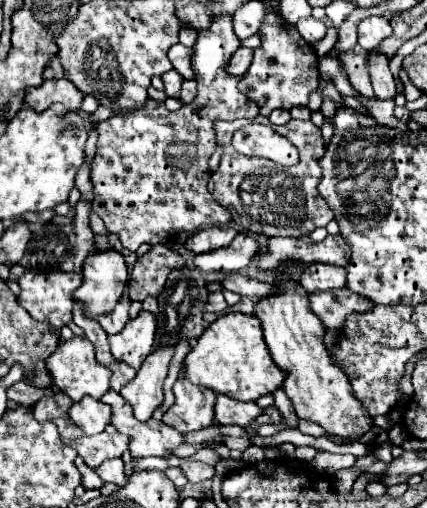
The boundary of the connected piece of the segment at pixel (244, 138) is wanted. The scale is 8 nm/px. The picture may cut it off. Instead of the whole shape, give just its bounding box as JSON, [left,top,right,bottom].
[232,124,299,166]

